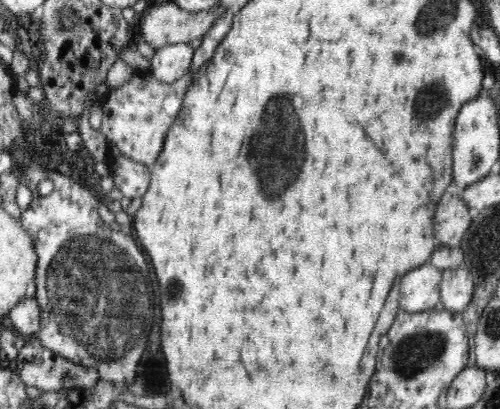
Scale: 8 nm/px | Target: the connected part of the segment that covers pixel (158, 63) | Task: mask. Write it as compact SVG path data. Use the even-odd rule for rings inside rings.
M190 43L169 44L159 48L150 60L155 82L174 82L191 68L194 48Z

